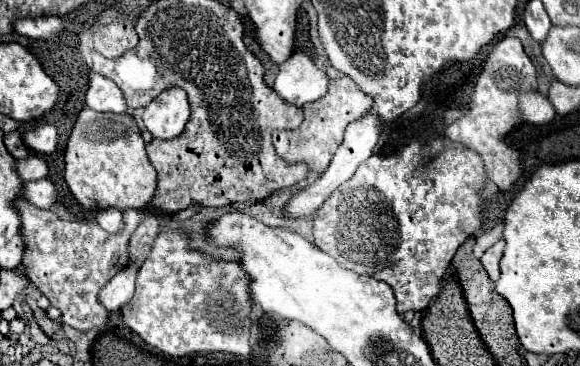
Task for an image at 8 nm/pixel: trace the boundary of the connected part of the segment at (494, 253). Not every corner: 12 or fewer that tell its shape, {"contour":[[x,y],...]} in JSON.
{"contour":[[505,241],[483,253],[481,263],[491,281],[497,281]]}

